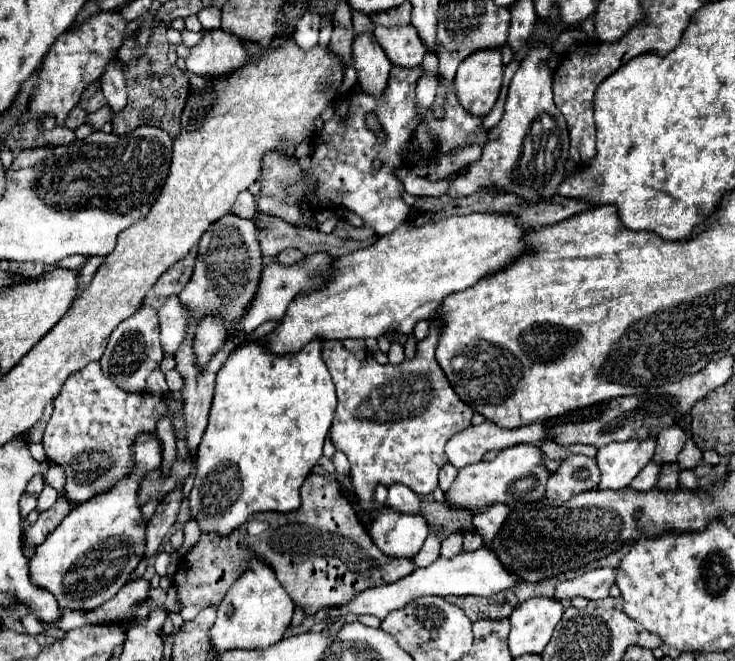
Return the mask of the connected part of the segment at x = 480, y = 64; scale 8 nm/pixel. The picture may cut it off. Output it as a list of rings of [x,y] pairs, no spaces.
[[[500,48],[478,50],[470,54],[456,72],[456,94],[460,104],[472,112],[486,116],[498,100],[504,78],[504,62]]]

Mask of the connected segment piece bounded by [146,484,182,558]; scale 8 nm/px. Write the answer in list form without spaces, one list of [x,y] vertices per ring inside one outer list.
[[[182,484],[176,486],[172,492],[168,492],[168,496],[162,500],[162,504],[158,504],[154,516],[148,522],[148,530],[146,530],[146,558],[150,558],[152,554],[158,552],[162,540],[172,530],[172,526],[176,522],[176,516],[178,516],[180,502],[182,502]]]

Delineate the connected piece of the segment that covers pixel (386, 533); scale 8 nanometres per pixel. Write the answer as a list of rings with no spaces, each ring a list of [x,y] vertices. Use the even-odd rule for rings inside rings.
[[[384,506],[376,510],[370,524],[370,536],[374,544],[388,556],[416,556],[430,532],[428,520],[422,514],[400,514],[398,510]]]

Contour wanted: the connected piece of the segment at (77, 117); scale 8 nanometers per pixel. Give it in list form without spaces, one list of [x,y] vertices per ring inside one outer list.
[[[75,106],[68,114],[66,118],[65,126],[74,130],[84,123],[84,119],[88,113],[81,109],[79,106]]]

